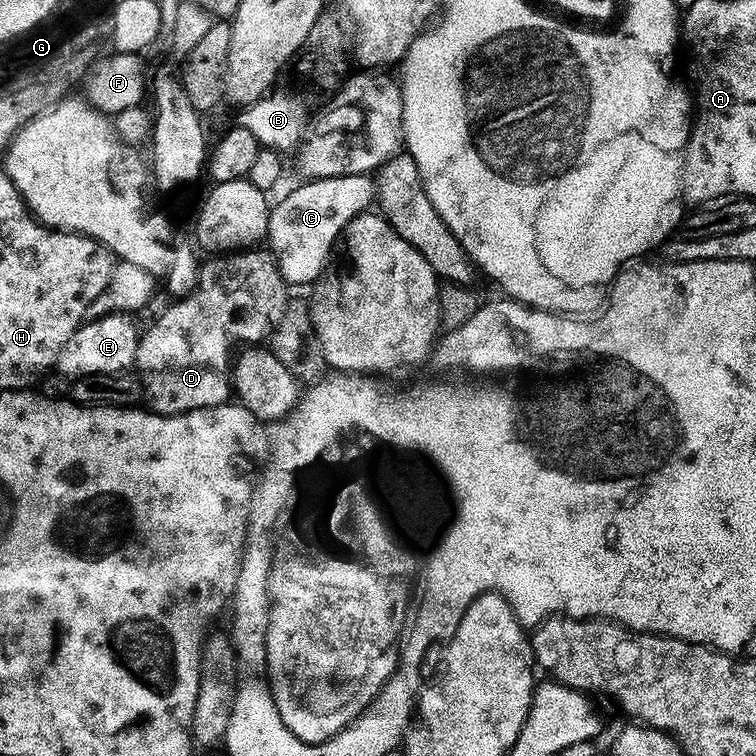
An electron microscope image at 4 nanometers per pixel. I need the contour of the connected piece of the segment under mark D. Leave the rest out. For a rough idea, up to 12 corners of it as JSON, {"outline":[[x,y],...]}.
{"outline":[[271,251],[216,254],[141,335],[162,416],[233,395],[232,340],[290,301]]}

